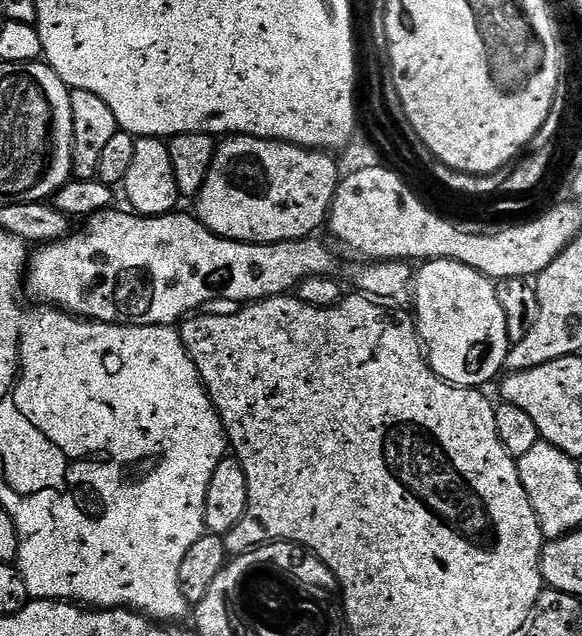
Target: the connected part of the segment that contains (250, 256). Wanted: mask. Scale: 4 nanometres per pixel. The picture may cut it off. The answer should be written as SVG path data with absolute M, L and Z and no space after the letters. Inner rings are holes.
M109 210L100 212L97 216L87 217L84 232L73 231L62 237L61 240L53 240L50 244L37 247L31 253L26 265L26 292L37 296L37 301L53 308L59 308L81 320L96 320L100 324L133 324L134 326L154 326L166 324L176 326L189 314L195 313L199 304L208 304L211 300L240 300L236 302L255 302L267 300L270 296L283 296L291 293L297 284L313 274L328 274L332 269L332 252L323 244L320 238L307 240L291 240L290 242L278 242L277 244L243 244L237 240L223 240L221 236L215 236L205 224L200 223L195 215L180 216L181 214L169 214L166 216L138 216L131 211L116 212Z

